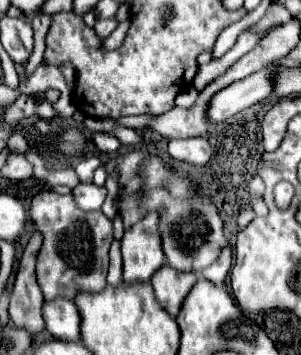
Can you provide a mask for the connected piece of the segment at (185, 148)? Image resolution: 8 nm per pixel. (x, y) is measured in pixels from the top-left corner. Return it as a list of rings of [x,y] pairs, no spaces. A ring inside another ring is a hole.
[[[194,136],[194,138],[184,138],[184,140],[170,140],[168,154],[174,160],[182,160],[194,166],[204,166],[212,156],[212,148],[210,148],[208,138]]]

